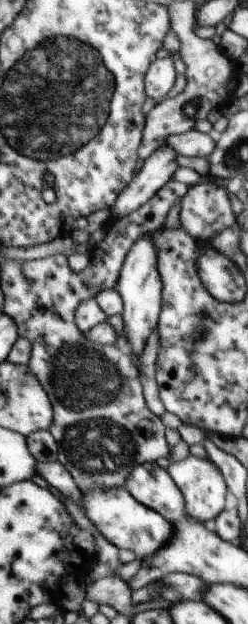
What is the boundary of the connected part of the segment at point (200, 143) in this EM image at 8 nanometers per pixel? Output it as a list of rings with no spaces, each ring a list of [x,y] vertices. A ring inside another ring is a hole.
[[[194,128],[166,137],[166,145],[187,158],[205,158],[212,151],[214,142],[214,134],[205,134]]]

